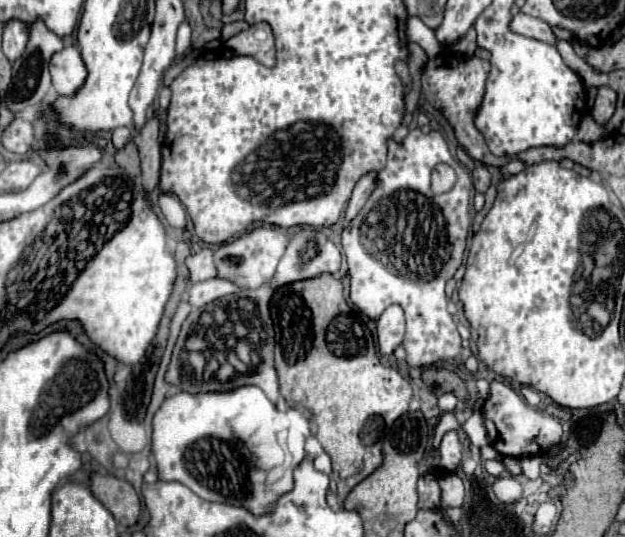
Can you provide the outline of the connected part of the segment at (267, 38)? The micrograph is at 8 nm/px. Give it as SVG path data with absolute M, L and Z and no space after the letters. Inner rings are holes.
M266 22L254 24L248 30L232 36L226 42L228 48L232 48L236 54L254 56L260 64L272 68L276 64L276 48L274 48L274 36Z

